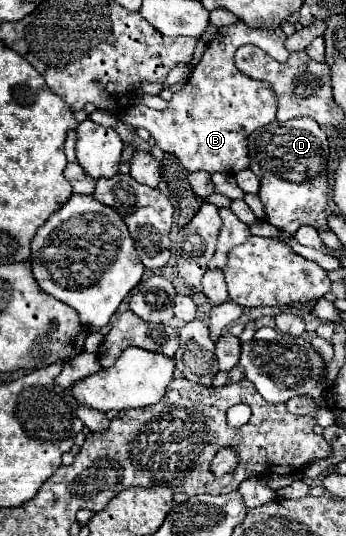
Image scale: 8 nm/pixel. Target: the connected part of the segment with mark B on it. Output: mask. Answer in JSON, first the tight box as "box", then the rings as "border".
{"box":[120,22,288,174],"border":[[[234,22],[230,26],[222,26],[216,34],[216,38],[206,44],[206,50],[202,54],[202,60],[198,62],[198,66],[192,70],[192,76],[188,78],[188,82],[184,84],[184,88],[180,92],[176,92],[168,104],[166,110],[152,110],[144,104],[132,104],[130,110],[126,110],[120,118],[122,122],[134,126],[134,128],[146,128],[158,142],[158,146],[164,152],[174,154],[180,164],[188,170],[188,172],[198,172],[204,170],[208,174],[214,172],[240,172],[248,168],[248,150],[246,150],[246,138],[256,130],[262,128],[270,122],[274,122],[276,118],[276,94],[270,90],[270,84],[262,82],[262,80],[254,80],[246,74],[240,74],[240,70],[234,64],[234,52],[242,46],[242,44],[254,44],[258,48],[262,48],[268,56],[272,56],[274,60],[286,62],[288,60],[288,50],[284,48],[286,42],[286,34],[282,32],[282,28],[250,28],[244,22]]]}

